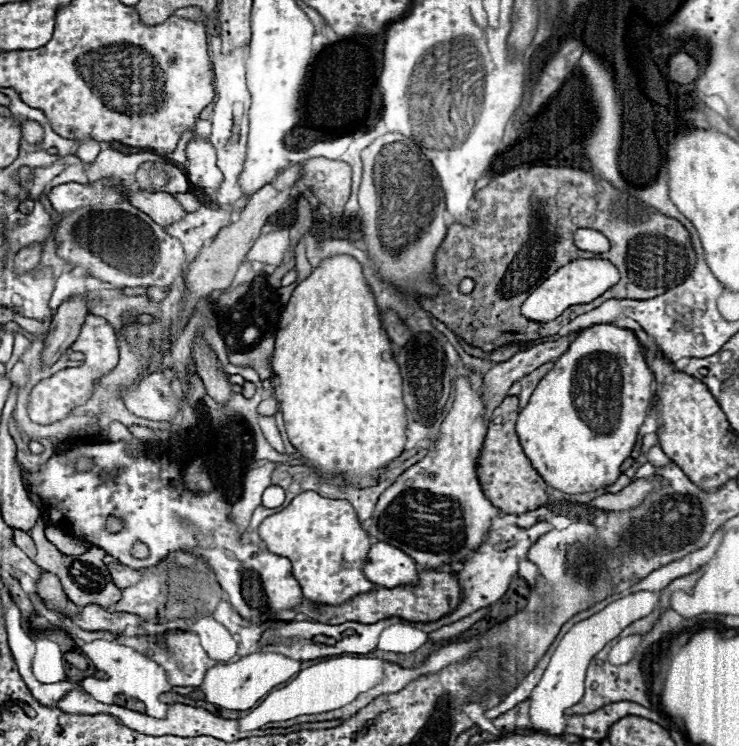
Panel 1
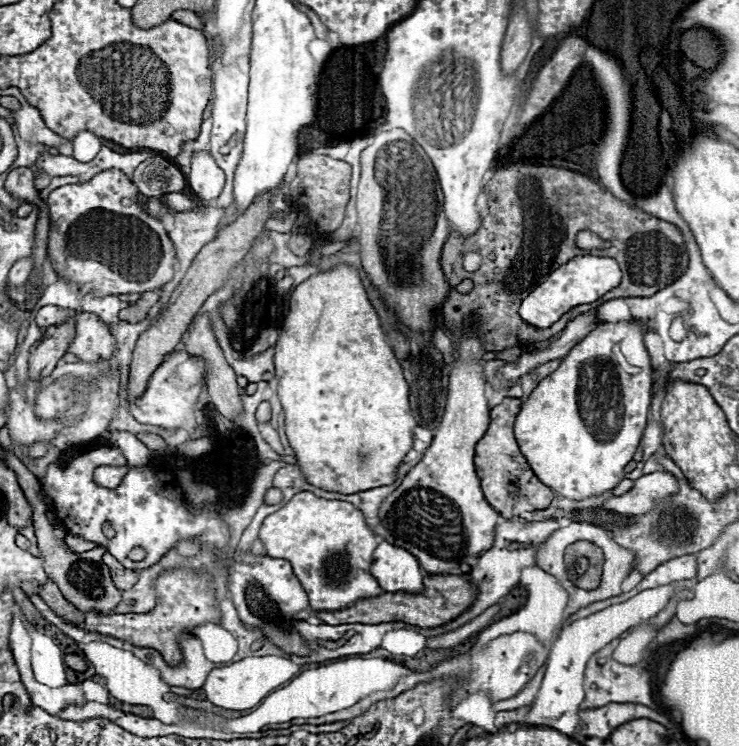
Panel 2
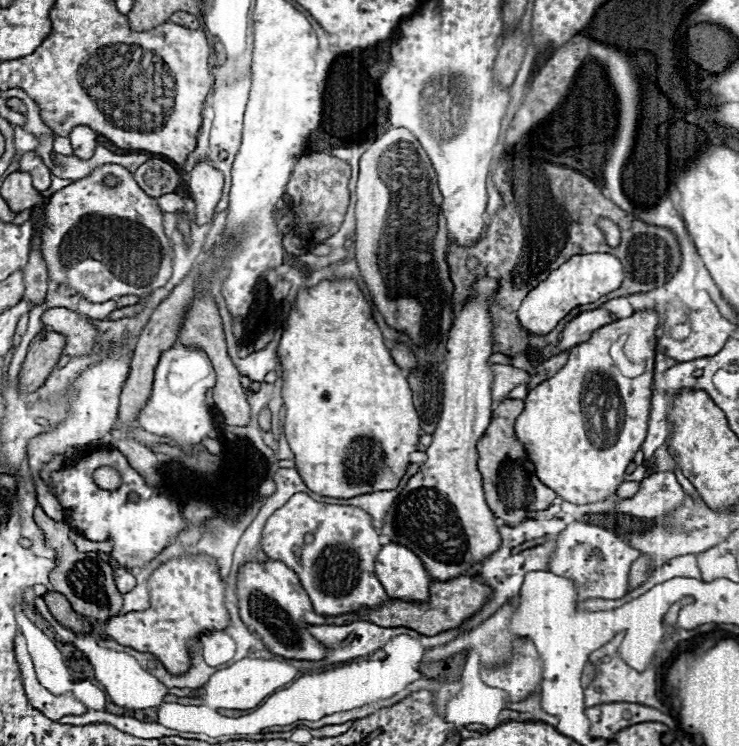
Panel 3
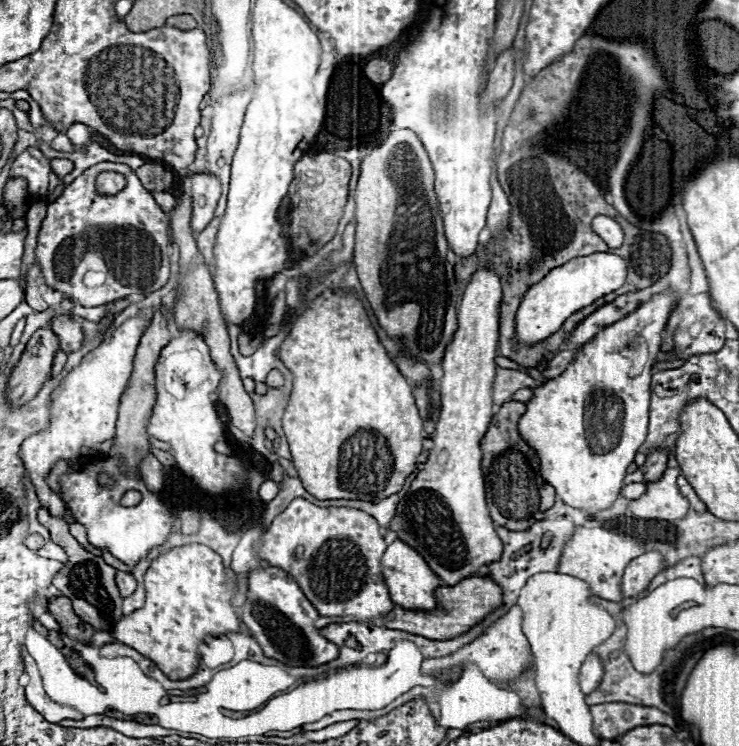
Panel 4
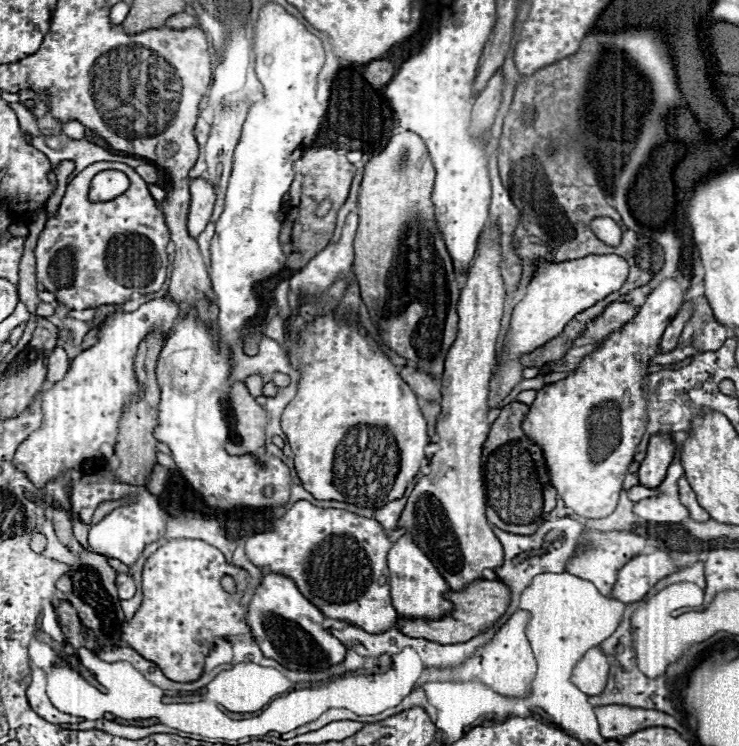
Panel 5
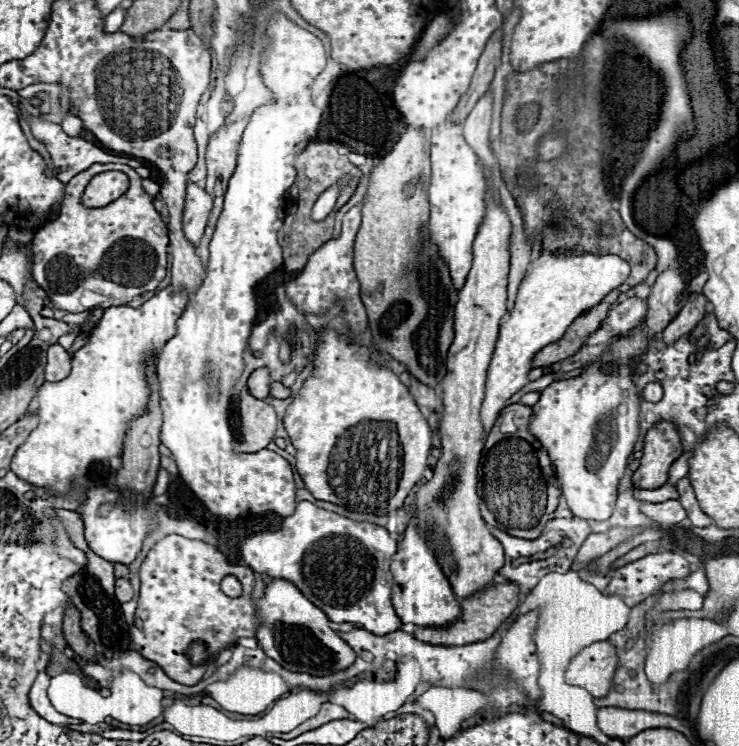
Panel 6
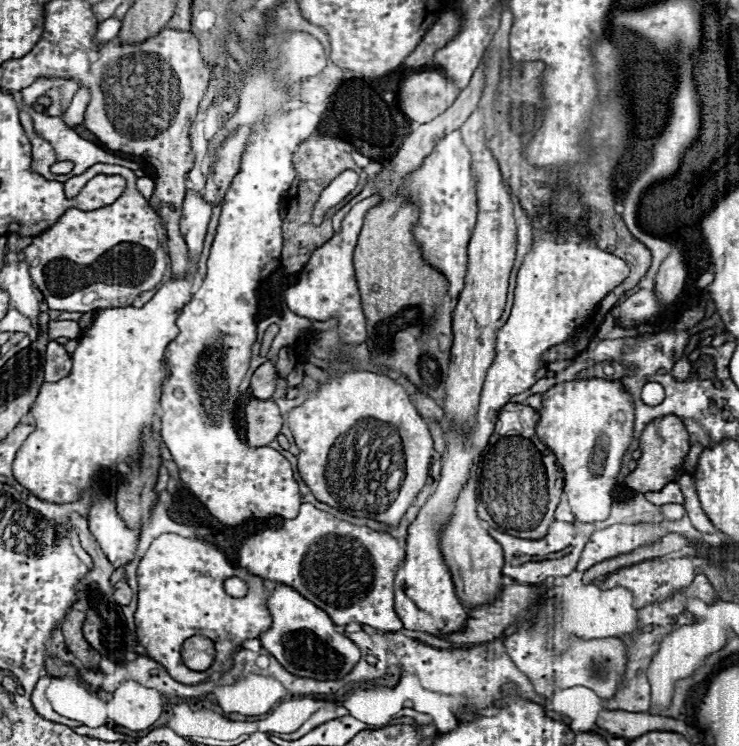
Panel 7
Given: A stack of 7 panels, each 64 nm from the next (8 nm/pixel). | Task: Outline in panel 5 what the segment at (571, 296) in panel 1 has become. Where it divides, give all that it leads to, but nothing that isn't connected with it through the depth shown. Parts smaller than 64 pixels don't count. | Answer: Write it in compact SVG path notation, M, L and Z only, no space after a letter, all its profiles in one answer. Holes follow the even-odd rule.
M614 254L590 255L564 262L540 262L534 278L524 286L524 298L516 304L510 326L502 336L500 354L496 356L496 366L492 370L488 410L498 408L498 404L512 392L512 388L522 382L524 366L520 358L556 338L576 314L618 290L626 282L628 270L628 262Z

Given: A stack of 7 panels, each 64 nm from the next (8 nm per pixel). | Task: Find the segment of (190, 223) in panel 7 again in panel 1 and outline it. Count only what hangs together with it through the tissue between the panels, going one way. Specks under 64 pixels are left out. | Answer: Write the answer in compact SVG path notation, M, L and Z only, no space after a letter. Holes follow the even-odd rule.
M194 140L186 148L188 154L188 180L204 194L214 196L222 184L222 172L216 166L216 150L210 142Z

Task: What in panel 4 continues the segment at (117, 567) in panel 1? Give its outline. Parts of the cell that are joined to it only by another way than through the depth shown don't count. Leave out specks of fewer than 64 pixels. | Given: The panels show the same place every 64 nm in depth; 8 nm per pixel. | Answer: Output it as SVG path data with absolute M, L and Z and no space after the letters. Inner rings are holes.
M118 572L118 574L116 574L116 584L118 584L118 590L120 590L122 598L132 596L134 590L136 590L136 580L134 580L134 576L128 574L128 572Z

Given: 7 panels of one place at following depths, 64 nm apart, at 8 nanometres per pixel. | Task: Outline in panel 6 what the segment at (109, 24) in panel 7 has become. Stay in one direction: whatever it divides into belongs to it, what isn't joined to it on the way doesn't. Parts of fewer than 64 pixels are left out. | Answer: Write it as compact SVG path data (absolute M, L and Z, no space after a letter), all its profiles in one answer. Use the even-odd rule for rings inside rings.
M116 8L112 14L106 16L106 20L104 20L104 32L106 32L106 34L118 32L120 26L122 26L122 22L124 22L124 10Z

